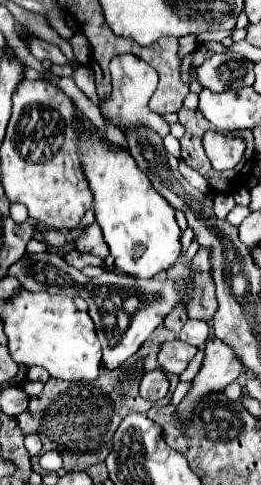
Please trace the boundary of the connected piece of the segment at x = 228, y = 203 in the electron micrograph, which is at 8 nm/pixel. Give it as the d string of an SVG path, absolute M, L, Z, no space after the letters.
M217 194L213 199L214 214L220 219L225 219L235 205L232 194Z

